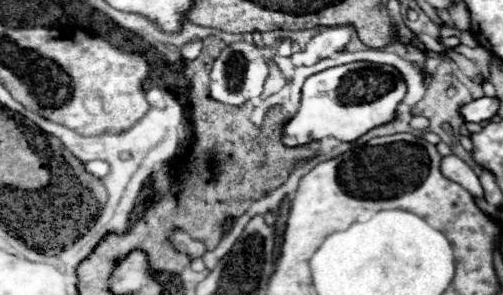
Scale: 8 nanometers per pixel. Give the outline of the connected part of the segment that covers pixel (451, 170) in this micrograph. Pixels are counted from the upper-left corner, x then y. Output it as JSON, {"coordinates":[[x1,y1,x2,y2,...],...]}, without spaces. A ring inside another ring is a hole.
{"coordinates":[[443,156,441,158,441,174,457,184,461,184,469,194,483,196,483,188,479,184,479,178,473,174,473,170,457,156]]}

